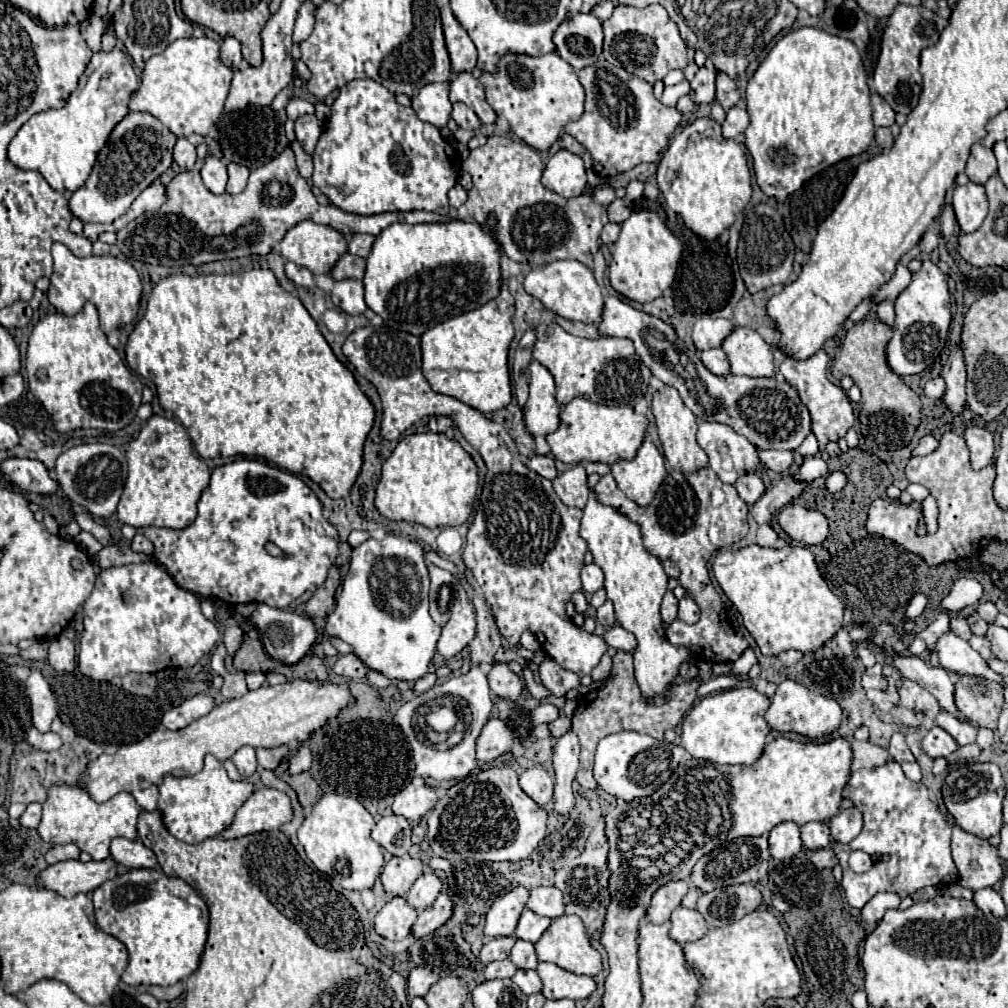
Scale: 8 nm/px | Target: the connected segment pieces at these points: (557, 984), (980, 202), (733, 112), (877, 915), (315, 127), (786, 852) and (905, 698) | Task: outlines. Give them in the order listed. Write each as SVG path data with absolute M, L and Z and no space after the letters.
M540 963L536 971L544 983L546 999L588 999L596 989L594 977L570 973L554 963Z
M970 181L964 187L956 187L954 197L952 197L952 207L956 211L956 219L960 223L962 233L976 231L988 213L984 185Z
M734 105L734 107L726 113L726 119L724 119L724 123L722 123L722 133L724 133L724 137L734 139L734 137L742 135L748 125L750 125L750 119L748 119L746 107L744 107L744 105Z
M878 893L872 897L860 911L860 917L868 925L876 925L888 909L898 909L900 905L900 895L898 893Z
M300 115L296 119L296 139L298 143L302 143L306 153L314 153L320 133L322 133L322 121L318 121L316 115Z
M780 823L770 831L770 855L778 861L798 855L802 849L800 827L796 823Z
M904 679L902 687L898 689L900 693L900 705L902 707L908 707L908 709L918 709L922 713L926 713L928 717L936 717L940 711L938 711L938 701L936 697L922 689L916 681L910 681L910 679Z

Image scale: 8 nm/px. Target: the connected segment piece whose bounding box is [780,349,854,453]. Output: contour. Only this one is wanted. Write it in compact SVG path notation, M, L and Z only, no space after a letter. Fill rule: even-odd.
M824 349L810 355L806 361L798 361L792 355L784 353L784 359L780 363L782 375L786 377L786 381L790 385L794 385L798 389L802 403L808 407L808 411L812 415L812 431L818 439L819 449L822 453L824 453L828 441L838 441L854 425L854 413L852 413L850 399L846 397L846 393L840 387L836 387L826 377L828 363L830 363L830 355Z

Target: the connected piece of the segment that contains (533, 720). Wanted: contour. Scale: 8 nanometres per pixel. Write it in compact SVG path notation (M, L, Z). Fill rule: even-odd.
M544 703L529 714L530 724L533 727L544 723L551 723L559 716L558 709L551 703Z

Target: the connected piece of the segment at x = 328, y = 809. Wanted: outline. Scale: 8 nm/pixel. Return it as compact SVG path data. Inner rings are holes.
M336 793L324 795L314 811L306 815L298 829L298 841L304 845L308 859L322 871L336 879L344 889L370 889L384 867L382 847L370 837L374 827L372 815L354 797Z

